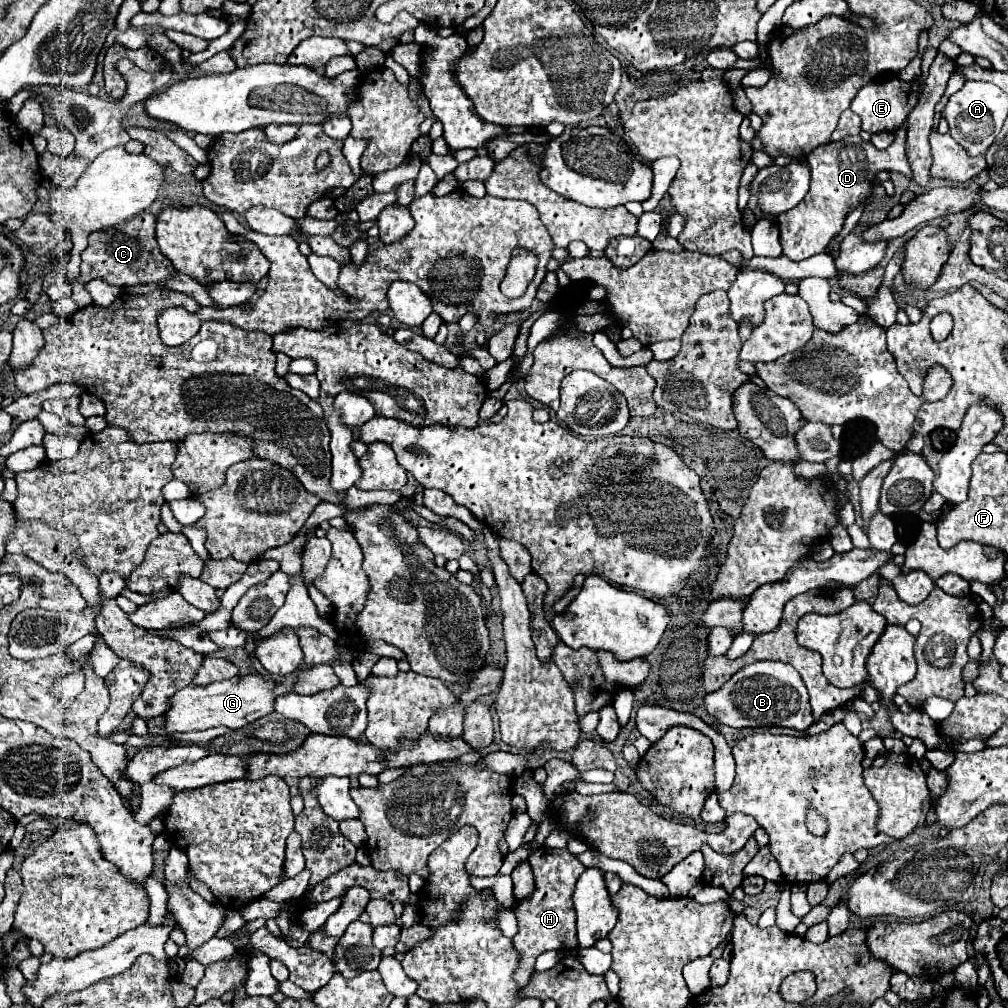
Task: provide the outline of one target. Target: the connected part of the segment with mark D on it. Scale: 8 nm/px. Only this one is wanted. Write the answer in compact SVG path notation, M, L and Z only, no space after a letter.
M905 120L903 126L895 132L895 140L887 150L875 150L875 146L871 142L863 142L859 136L847 136L841 142L831 142L831 144L823 144L823 146L815 148L807 156L807 164L811 168L811 188L809 188L807 196L795 208L783 212L777 218L777 226L779 226L779 232L781 232L781 248L783 248L783 254L789 260L799 262L799 260L811 258L815 254L821 254L827 248L827 244L831 242L831 238L843 228L845 218L855 208L865 206L873 198L873 180L875 180L879 170L899 172L909 176L909 162L905 158L905 132L907 132L907 126L908 123Z

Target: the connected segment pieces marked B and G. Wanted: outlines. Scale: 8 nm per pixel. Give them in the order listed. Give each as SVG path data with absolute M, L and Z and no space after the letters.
M765 660L741 668L719 690L707 694L703 704L713 718L731 728L787 726L795 730L807 730L815 724L807 688L797 670L785 662Z
M297 672L293 676L283 676L275 680L261 678L261 674L249 674L245 678L235 676L231 680L209 686L185 686L183 690L179 690L169 698L169 710L161 714L163 730L167 734L177 734L177 732L207 730L215 726L227 726L231 730L243 728L245 724L255 722L257 718L263 718L269 712L273 712L273 700L281 694L293 692L295 678Z

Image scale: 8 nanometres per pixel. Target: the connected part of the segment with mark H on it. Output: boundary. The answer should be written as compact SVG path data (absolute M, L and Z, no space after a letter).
M541 846L531 858L529 864L535 874L535 892L531 900L521 900L515 906L515 916L519 920L519 932L513 936L513 948L519 956L513 980L523 988L529 984L529 976L535 970L535 960L545 950L569 950L575 946L575 908L573 892L575 884L585 872L585 866L573 858L567 850Z

